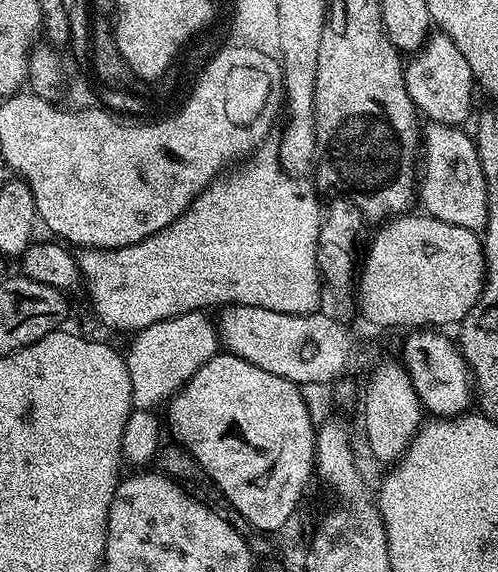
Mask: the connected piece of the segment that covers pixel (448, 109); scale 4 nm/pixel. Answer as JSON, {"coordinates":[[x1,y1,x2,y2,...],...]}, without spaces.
{"coordinates":[[443,34,429,35,420,51,415,53,405,63,404,85,414,102,417,113,427,118,434,124,463,125,464,119,472,112,472,88,474,92,474,81,470,65,466,58,462,58,462,50,450,42,450,38]]}

